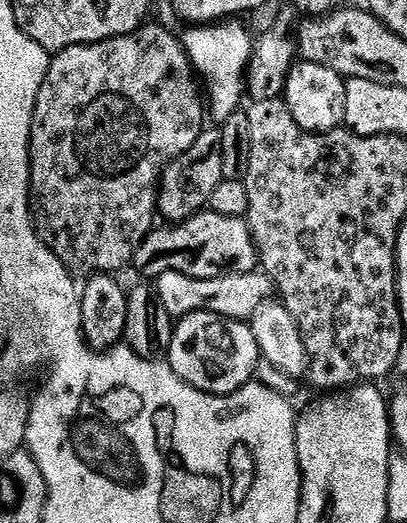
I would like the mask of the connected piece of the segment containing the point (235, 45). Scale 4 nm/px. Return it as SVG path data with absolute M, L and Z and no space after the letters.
M227 20L222 24L195 24L181 34L181 41L187 58L191 61L191 68L205 87L205 94L209 99L210 117L212 114L219 124L227 122L229 116L233 116L240 109L239 101L244 101L245 98L245 75L251 59L253 34L251 38L250 32L239 22L242 21Z

